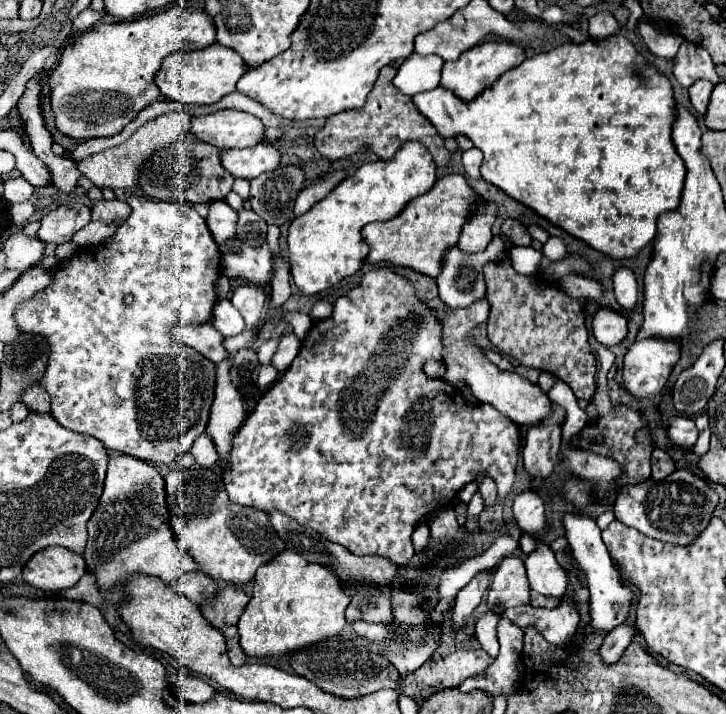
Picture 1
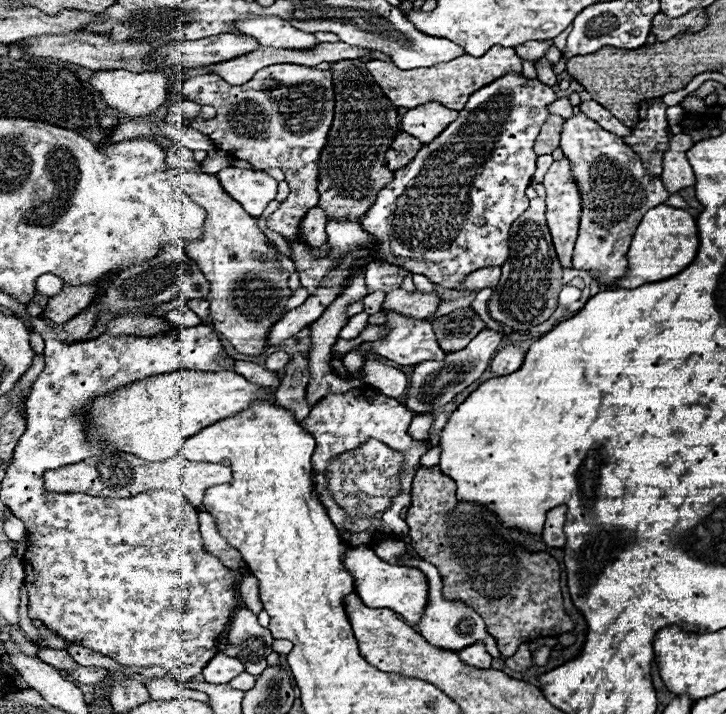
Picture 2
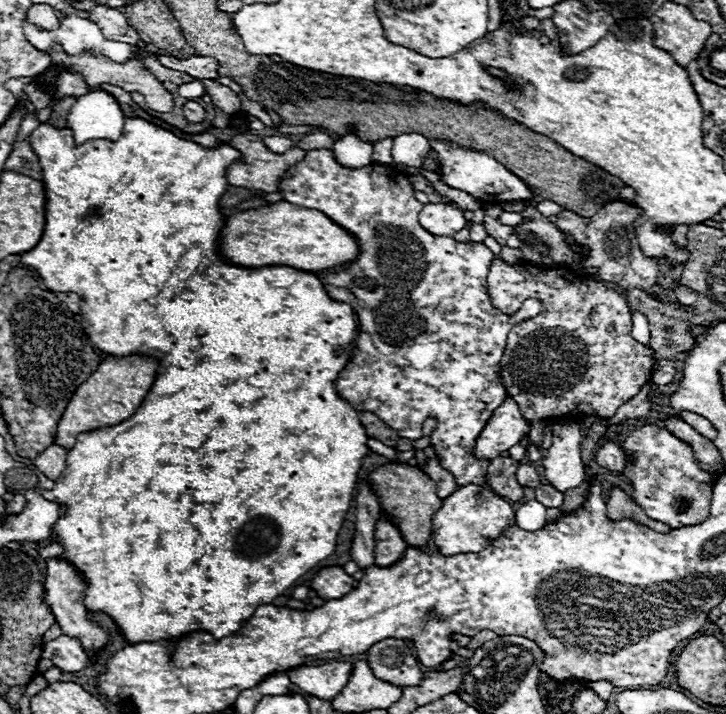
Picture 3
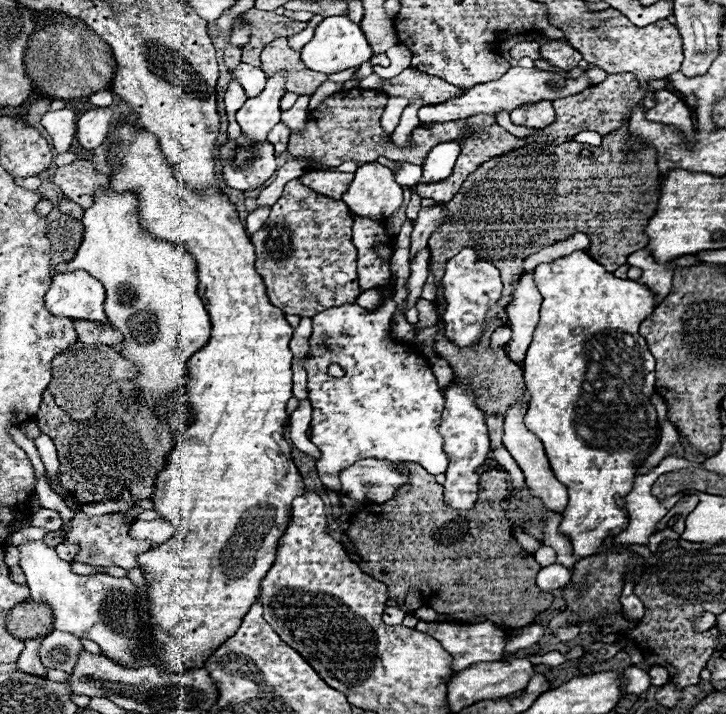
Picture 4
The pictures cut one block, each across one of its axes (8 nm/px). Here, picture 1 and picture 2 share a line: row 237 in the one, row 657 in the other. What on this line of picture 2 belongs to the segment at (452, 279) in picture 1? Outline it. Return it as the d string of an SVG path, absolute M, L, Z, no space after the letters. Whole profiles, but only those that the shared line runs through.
M420 560L416 564L416 568L420 568L426 578L428 578L428 586L430 586L430 596L428 596L428 604L426 604L426 610L418 622L418 632L434 646L438 648L450 648L454 652L460 652L466 644L474 644L474 640L484 640L488 652L494 656L494 658L500 658L498 650L496 650L496 644L494 644L494 638L486 632L486 626L484 626L484 620L478 612L474 612L468 604L462 604L460 600L446 600L444 594L442 594L442 578L438 574L438 570L430 564L430 562L424 562Z

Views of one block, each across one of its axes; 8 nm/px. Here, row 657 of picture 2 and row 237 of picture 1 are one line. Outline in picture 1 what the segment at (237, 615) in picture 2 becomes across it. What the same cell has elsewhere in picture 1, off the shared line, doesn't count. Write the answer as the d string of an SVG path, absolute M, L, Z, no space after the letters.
M242 208L238 212L236 236L240 240L240 254L222 258L224 276L242 276L254 284L268 284L272 276L272 252L266 242L266 220L254 210Z

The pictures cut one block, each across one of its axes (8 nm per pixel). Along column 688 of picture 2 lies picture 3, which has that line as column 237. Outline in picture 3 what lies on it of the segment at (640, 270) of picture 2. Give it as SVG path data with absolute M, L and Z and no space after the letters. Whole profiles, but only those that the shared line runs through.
M280 200L266 208L246 210L230 216L222 230L220 252L228 262L246 268L274 264L318 272L354 262L360 254L360 246L350 232L332 222L320 210L310 210Z

